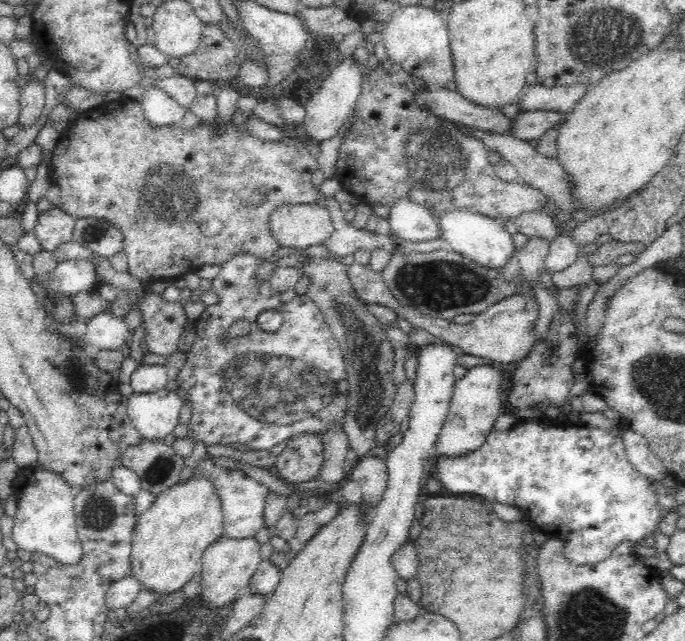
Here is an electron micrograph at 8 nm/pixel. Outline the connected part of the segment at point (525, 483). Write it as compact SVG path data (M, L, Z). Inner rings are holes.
M532 419L527 421L517 421L512 427L505 431L500 431L493 428L485 438L485 441L472 452L465 453L465 455L458 455L455 457L442 456L435 454L433 459L425 468L425 473L429 475L432 473L436 480L442 482L442 487L446 488L454 494L477 494L478 497L487 499L490 503L500 502L506 506L515 506L519 508L533 526L533 530L538 530L546 536L552 538L560 538L565 540L565 557L578 566L588 566L606 560L612 554L612 550L620 544L620 542L631 542L633 544L641 543L643 538L648 534L656 533L658 523L664 514L664 509L658 505L658 495L652 491L654 481L636 470L627 457L624 443L621 437L616 437L609 429L601 429L598 427L589 427L584 424L570 424L568 426L557 422L557 419L552 421L542 421L542 419ZM582 437L590 438L593 446L590 449L580 449L578 440Z

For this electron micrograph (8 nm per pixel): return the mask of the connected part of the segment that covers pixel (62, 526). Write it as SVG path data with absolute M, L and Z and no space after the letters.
M35 463L22 468L12 486L17 506L13 515L12 535L18 548L28 552L43 552L52 557L54 563L76 565L82 556L81 542L78 540L76 515L74 512L73 489L59 474Z

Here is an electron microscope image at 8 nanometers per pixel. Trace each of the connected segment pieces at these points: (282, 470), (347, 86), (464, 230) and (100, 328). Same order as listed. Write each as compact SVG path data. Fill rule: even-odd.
M317 432L292 436L285 449L277 456L272 471L284 482L302 484L319 473L323 463L323 444Z
M353 55L344 58L330 72L319 89L307 101L303 101L305 108L304 128L307 136L320 143L324 140L330 140L338 134L338 131L344 122L348 119L348 115L356 106L362 86L362 73L360 67L354 60Z
M468 209L451 210L438 219L441 237L446 240L446 247L485 268L500 272L515 251L511 234L498 219L480 213L474 214Z
M106 310L96 314L87 322L84 341L98 346L100 350L118 350L125 345L124 340L128 334L126 321Z

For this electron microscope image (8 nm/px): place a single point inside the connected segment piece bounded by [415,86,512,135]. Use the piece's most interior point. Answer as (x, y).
(444, 103)

